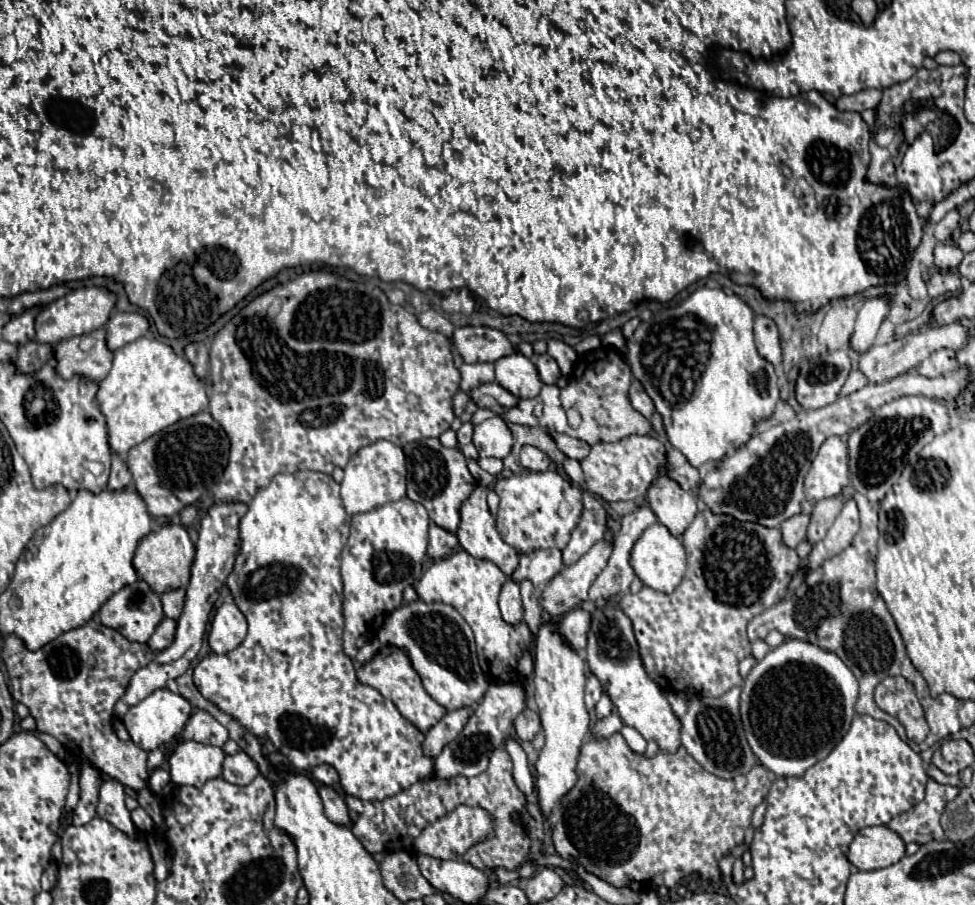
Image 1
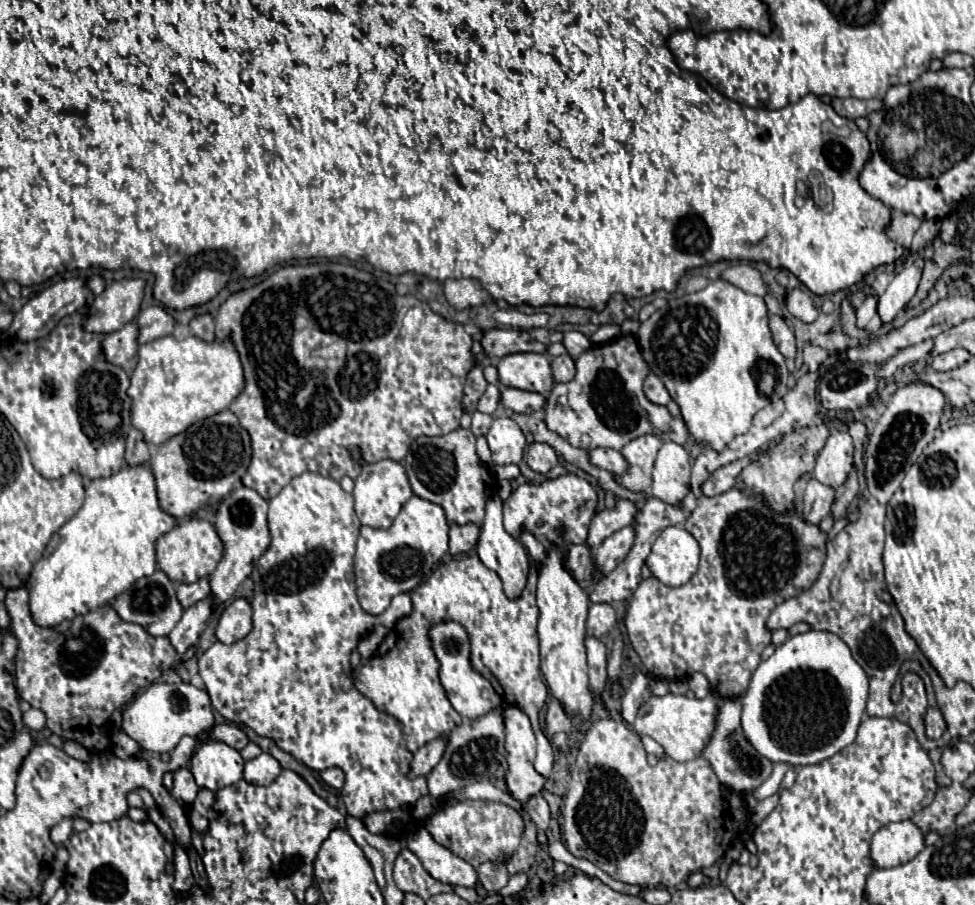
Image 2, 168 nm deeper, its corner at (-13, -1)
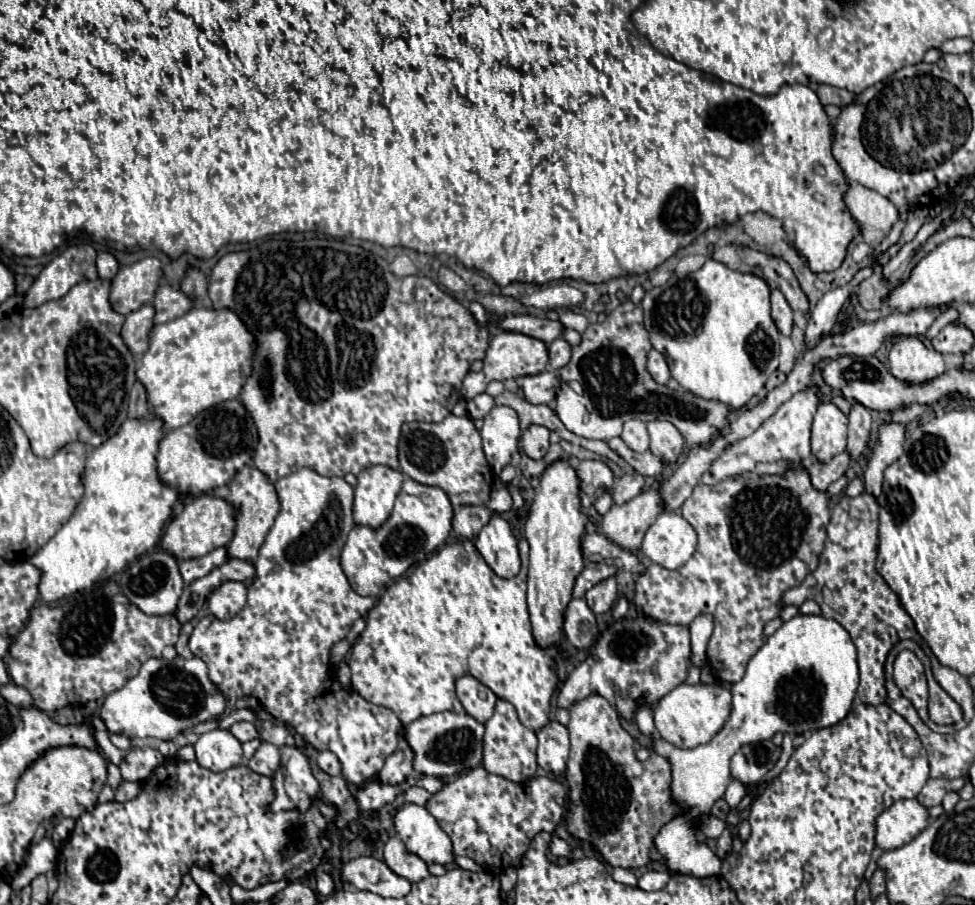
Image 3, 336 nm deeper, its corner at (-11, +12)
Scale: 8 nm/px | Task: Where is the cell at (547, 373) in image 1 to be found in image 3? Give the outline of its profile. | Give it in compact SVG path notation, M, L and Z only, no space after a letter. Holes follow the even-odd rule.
M558 337L558 339L548 347L548 353L550 353L550 365L552 365L552 369L558 371L558 369L562 369L564 365L568 365L572 347L570 347L562 337Z

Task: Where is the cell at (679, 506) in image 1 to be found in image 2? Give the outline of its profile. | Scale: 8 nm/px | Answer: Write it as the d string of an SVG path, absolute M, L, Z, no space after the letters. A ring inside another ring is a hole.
M664 440L654 464L652 494L668 504L680 502L688 494L690 468L688 452L680 444Z

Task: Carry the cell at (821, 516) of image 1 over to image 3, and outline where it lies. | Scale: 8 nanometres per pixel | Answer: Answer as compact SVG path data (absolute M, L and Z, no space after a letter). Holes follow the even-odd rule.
M852 403L852 411L848 415L848 453L850 453L850 467L856 465L858 457L868 445L870 439L870 411L860 405Z

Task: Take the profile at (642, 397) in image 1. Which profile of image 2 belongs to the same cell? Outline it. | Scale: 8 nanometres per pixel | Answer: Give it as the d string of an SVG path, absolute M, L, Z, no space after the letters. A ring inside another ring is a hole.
M650 372L648 378L646 378L646 382L644 382L644 394L646 394L646 398L648 398L650 402L654 402L654 404L666 406L666 404L670 402L668 390L664 388L660 376L656 376L654 372Z

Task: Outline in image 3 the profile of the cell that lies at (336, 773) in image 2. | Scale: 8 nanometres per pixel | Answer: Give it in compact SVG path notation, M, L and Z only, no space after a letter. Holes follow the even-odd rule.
M322 751L322 753L318 753L316 763L318 763L318 767L320 767L324 773L328 773L328 775L340 775L340 771L342 771L340 761L338 761L338 757L336 757L332 751Z

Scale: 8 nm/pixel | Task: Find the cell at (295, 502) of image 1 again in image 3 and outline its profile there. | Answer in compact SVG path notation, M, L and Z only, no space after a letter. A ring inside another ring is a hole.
M306 467L278 479L274 487L280 499L280 513L254 561L256 577L248 589L246 607L230 621L216 621L214 615L202 617L190 637L190 651L208 665L210 681L226 695L232 709L264 709L276 721L290 725L316 751L336 753L342 763L342 775L350 791L354 791L352 795L360 811L378 811L414 785L424 787L428 793L438 793L444 785L438 777L414 773L398 785L382 785L382 781L378 781L378 769L382 769L386 757L398 749L400 721L390 709L368 703L356 691L346 691L332 671L330 649L348 635L348 629L358 617L378 605L376 597L362 597L350 587L340 565L342 547L354 527L354 489L342 477L322 477Z

